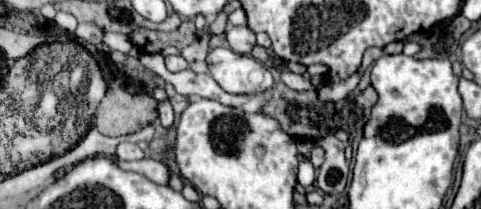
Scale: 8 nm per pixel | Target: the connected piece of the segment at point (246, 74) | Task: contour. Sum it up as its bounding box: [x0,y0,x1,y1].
[207,48,273,94]

